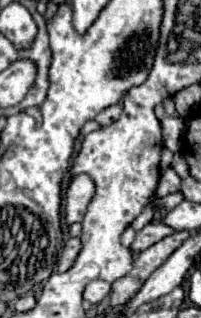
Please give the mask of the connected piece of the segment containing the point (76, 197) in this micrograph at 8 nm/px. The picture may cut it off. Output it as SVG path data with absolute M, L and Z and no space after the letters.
M78 174L66 190L66 222L82 222L96 186L88 174Z

